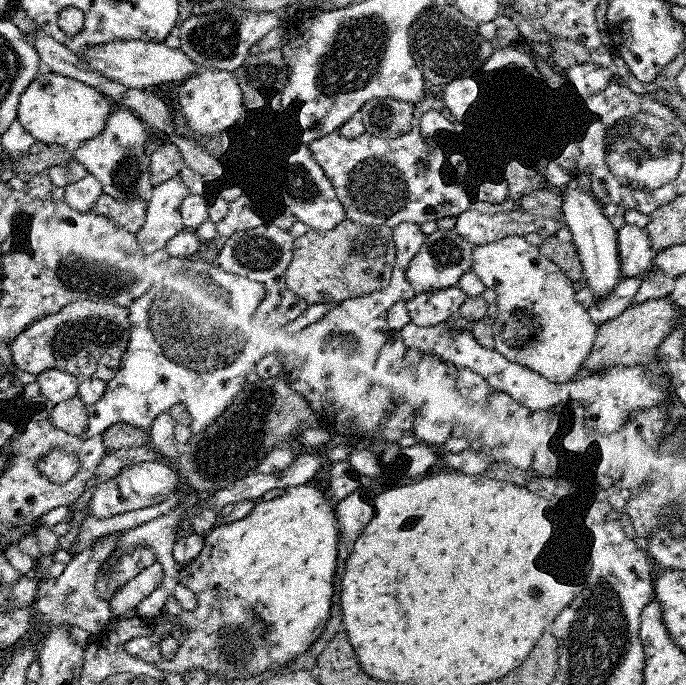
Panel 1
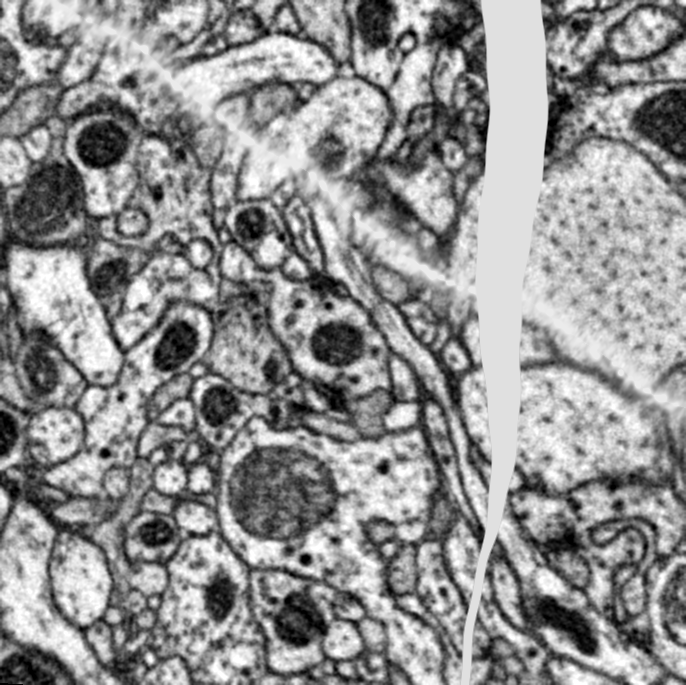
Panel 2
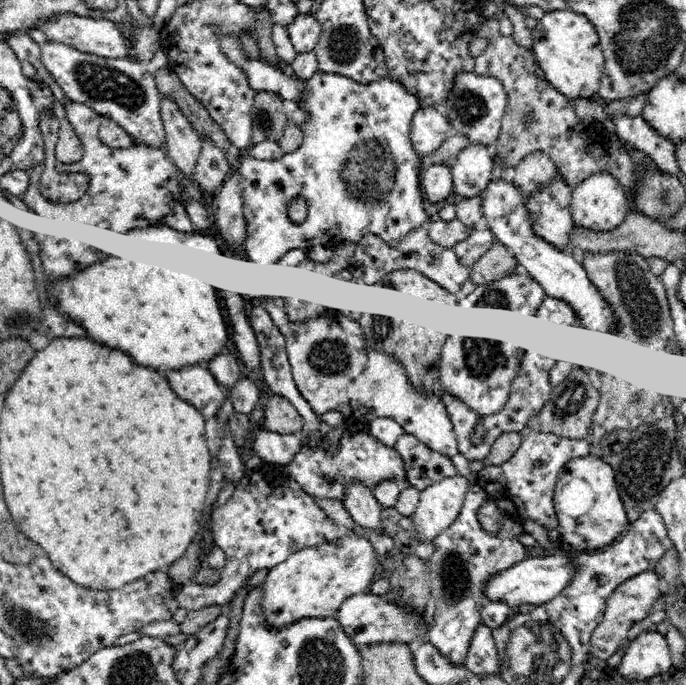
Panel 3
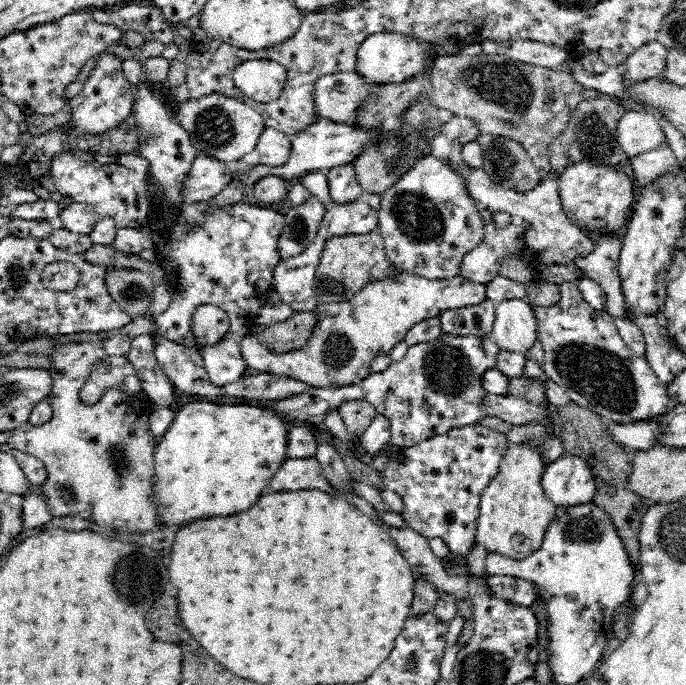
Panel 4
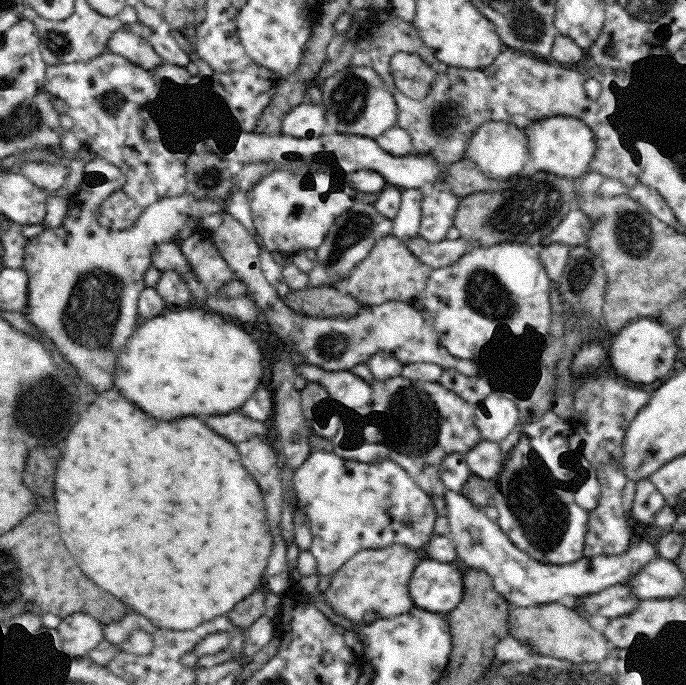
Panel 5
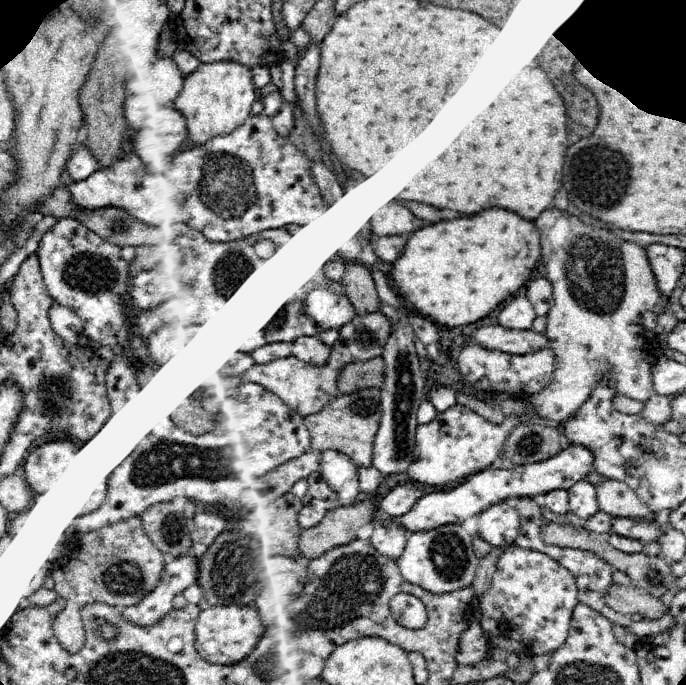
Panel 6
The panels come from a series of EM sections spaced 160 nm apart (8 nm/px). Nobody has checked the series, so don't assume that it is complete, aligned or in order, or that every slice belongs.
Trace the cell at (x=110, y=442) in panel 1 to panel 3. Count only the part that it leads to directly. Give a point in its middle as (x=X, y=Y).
(x=267, y=115)

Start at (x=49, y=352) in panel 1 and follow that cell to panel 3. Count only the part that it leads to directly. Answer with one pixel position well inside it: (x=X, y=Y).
(x=345, y=47)

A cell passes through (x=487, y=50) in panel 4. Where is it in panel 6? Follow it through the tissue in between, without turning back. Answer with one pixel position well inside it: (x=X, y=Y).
(x=180, y=571)

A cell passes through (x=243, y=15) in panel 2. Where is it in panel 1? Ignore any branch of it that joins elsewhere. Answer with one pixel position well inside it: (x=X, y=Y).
(x=636, y=255)

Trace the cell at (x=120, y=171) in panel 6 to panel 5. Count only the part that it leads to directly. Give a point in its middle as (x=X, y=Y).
(x=479, y=543)

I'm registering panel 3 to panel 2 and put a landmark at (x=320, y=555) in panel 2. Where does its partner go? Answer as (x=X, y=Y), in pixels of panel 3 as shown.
(x=329, y=114)

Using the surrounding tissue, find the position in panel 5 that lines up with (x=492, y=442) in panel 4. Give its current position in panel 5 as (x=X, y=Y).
(x=409, y=509)

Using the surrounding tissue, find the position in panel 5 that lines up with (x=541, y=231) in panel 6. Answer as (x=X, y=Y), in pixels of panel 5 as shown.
(x=125, y=368)

